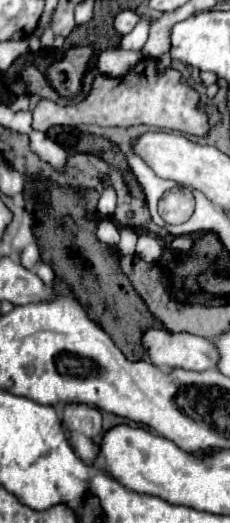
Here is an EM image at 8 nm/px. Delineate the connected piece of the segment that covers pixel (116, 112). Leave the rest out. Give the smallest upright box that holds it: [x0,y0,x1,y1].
[32,60,208,136]

